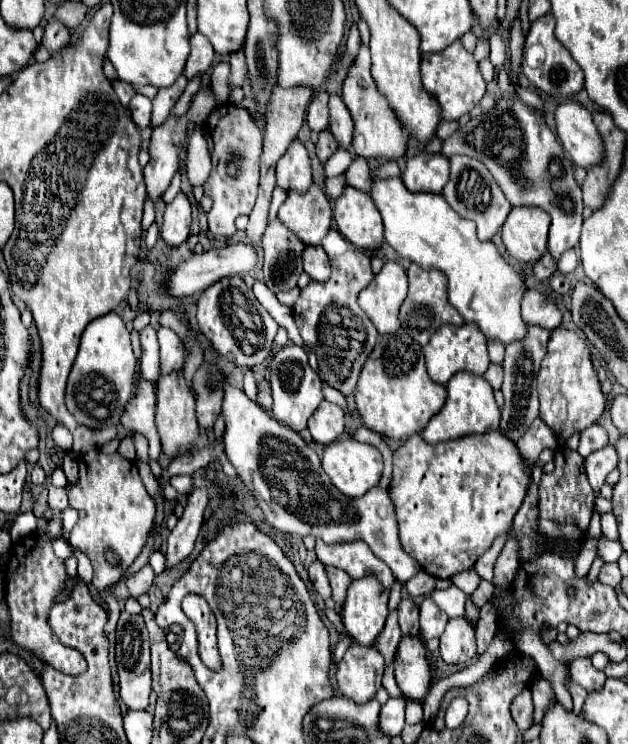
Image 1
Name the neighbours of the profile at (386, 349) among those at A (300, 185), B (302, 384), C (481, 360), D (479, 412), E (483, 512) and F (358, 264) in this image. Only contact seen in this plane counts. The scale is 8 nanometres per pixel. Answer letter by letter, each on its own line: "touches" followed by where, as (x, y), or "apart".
A: apart
B: apart
C: touches (427, 370)
D: touches (438, 411)
E: touches (409, 437)
F: touches (363, 365)

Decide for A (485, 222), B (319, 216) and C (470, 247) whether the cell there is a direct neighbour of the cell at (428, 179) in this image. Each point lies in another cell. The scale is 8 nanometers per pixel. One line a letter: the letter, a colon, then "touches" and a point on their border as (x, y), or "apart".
A: touches (449, 176)
B: apart
C: touches (416, 192)

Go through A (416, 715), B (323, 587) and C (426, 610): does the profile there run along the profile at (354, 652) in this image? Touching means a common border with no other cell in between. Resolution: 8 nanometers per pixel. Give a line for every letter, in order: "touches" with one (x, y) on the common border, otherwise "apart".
A: apart
B: apart
C: apart

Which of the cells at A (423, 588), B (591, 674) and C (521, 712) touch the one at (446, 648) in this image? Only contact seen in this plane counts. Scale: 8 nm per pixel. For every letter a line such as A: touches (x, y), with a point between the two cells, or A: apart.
A: apart
B: apart
C: apart

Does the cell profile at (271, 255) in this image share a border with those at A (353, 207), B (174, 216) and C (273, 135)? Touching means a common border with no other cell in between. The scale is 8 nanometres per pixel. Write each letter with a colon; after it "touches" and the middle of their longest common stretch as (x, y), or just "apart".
A: apart
B: apart
C: touches (262, 233)

